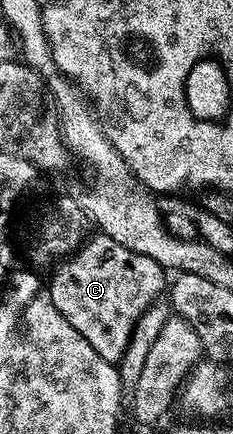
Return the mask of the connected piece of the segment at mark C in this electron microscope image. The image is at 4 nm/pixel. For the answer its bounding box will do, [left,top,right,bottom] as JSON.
[50,235,166,363]

